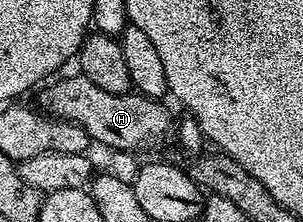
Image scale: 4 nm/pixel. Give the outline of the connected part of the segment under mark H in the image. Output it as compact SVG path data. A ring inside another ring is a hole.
M60 76L55 79L60 81L52 80L43 87L48 89L40 88L37 105L42 112L58 117L60 121L71 121L74 125L82 127L96 146L108 145L108 150L111 151L151 149L166 139L167 132L172 132L173 119L171 123L171 113L163 106L162 100L145 97L142 93L134 91L113 95L113 91L104 91L85 76L74 76Z

